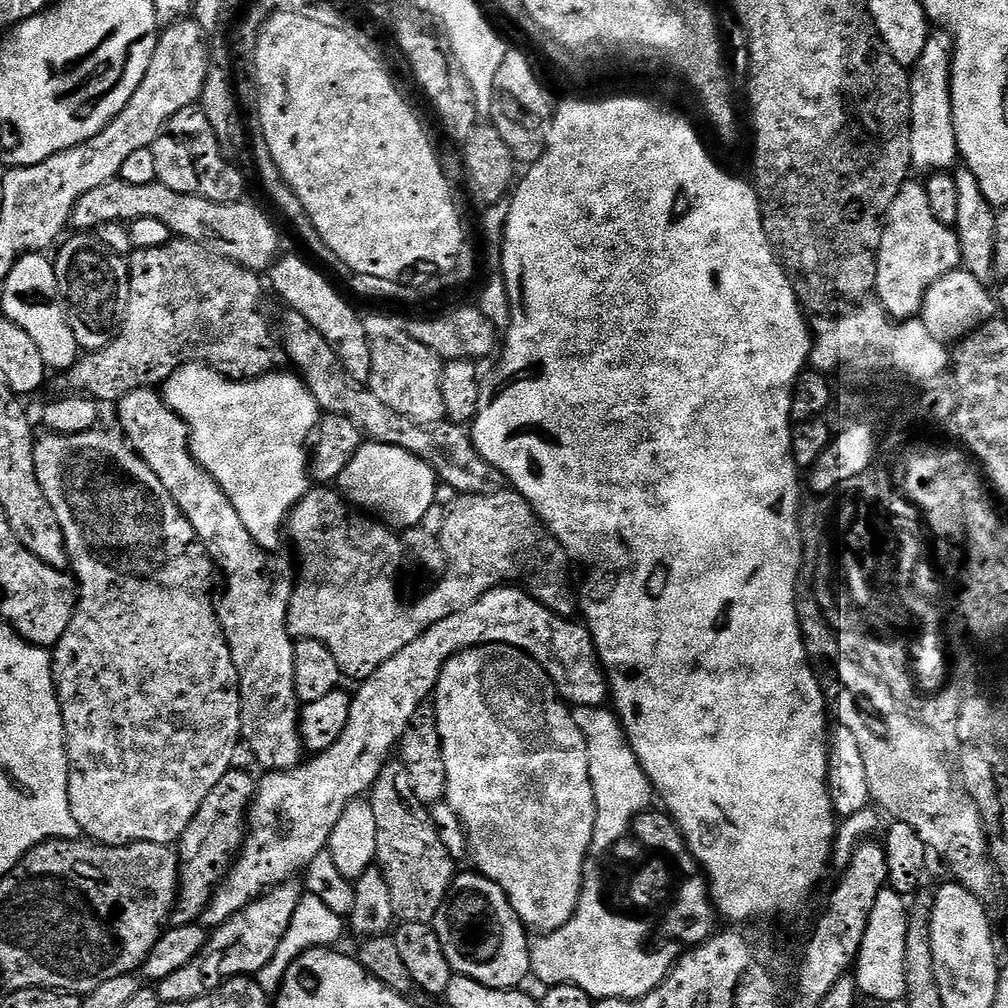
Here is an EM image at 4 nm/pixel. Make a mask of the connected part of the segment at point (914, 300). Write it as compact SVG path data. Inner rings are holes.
M909 182L898 190L898 198L888 211L878 254L878 274L874 296L893 321L905 322L919 317L927 291L944 275L961 267L960 247L955 231L934 218L928 189L923 183Z

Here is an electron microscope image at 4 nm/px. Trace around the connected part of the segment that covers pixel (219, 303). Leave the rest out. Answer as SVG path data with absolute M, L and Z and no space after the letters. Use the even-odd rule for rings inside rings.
M173 238L166 246L154 246L154 250L135 249L128 260L128 285L130 286L130 298L126 306L128 318L121 326L118 335L109 344L95 350L85 351L74 367L63 373L65 393L79 394L85 398L91 398L101 405L115 405L122 398L126 398L126 394L137 392L140 388L155 389L157 386L163 385L164 381L169 380L177 370L185 368L187 364L203 364L213 368L228 380L257 380L260 376L277 371L285 363L286 357L281 341L278 339L277 329L275 332L271 322L268 321L268 312L264 309L266 284L265 281L263 284L260 279L261 277L257 273L243 268L240 264L235 264L232 260L224 259L211 248L196 244L193 240Z

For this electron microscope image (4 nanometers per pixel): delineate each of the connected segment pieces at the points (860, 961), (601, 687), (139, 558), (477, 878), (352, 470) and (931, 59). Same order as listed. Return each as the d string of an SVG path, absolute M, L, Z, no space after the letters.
M887 886L874 902L872 917L866 926L866 934L854 965L856 987L861 997L869 996L884 1004L903 1001L906 997L906 930L910 908L904 904L907 904L905 897Z
M501 586L498 588L491 588L486 594L482 594L482 598L478 598L478 602L474 602L470 606L466 606L466 610L458 610L458 614L450 614L450 618L442 618L442 622L438 622L434 626L426 629L418 638L414 638L414 642L410 642L410 646L405 646L404 649L398 650L398 654L391 656L386 662L382 662L382 666L378 666L378 670L374 670L374 674L370 674L370 678L359 681L357 692L352 696L352 705L350 706L350 718L346 730L342 730L342 734L333 744L328 747L325 752L315 753L312 760L305 759L303 762L296 765L294 768L286 768L283 770L268 770L259 777L256 786L256 796L252 800L252 806L248 810L248 831L244 838L244 846L240 849L237 857L232 862L231 868L228 870L228 875L220 881L220 887L217 888L216 893L212 895L212 900L206 906L206 910L201 914L198 921L201 928L205 930L215 930L220 928L227 920L234 918L234 914L238 914L246 906L250 906L259 896L269 892L271 888L277 888L279 884L289 883L293 879L292 876L296 871L307 869L310 862L314 862L314 858L318 858L328 847L328 839L334 830L335 823L338 818L342 816L342 810L346 808L351 800L359 800L365 794L371 793L374 782L378 778L378 774L382 772L385 764L388 763L390 757L397 751L398 741L404 736L406 726L410 722L410 718L416 716L417 710L421 704L425 703L435 693L436 683L440 677L440 671L443 670L445 662L451 656L456 656L460 652L464 652L467 648L477 648L483 644L505 644L511 648L522 650L530 658L534 658L534 662L538 662L538 666L542 666L542 670L546 670L546 674L552 679L552 683L556 685L556 690L559 692L561 698L569 705L578 708L599 708L607 705L610 700L610 689L608 686L608 677L606 669L600 663L600 655L596 653L596 647L592 641L592 636L588 633L587 627L583 623L577 622L572 618L565 618L551 612L546 605L541 604L540 601L535 600L533 596L529 596L527 591L520 586Z
M85 430L69 436L47 434L36 440L34 450L34 470L38 474L42 494L46 494L46 502L50 502L50 507L58 517L58 526L62 526L66 550L70 554L70 568L78 581L76 612L72 615L70 626L66 626L66 634L62 634L52 652L52 677L56 683L56 697L64 723L64 747L68 750L70 810L81 833L97 844L119 846L150 842L172 846L179 841L186 826L190 826L194 814L198 814L198 806L206 802L206 794L210 794L210 790L214 790L214 786L218 786L218 782L222 782L222 778L226 778L226 774L237 763L236 747L242 744L240 683L232 651L220 625L218 604L214 596L212 600L212 557L166 486L158 482L158 474L146 466L146 462L119 431L100 431Z
M475 870L461 871L452 878L452 888L448 897L442 902L438 914L432 919L432 927L438 934L438 942L442 942L442 950L450 962L453 973L474 978L474 982L482 982L482 986L491 988L520 988L524 979L529 979L532 971L532 949L530 932L512 909L508 896L490 878L480 875Z
M364 442L361 443L358 454L354 454L354 458L350 458L350 466L346 466L346 470L342 470L338 488L344 499L355 505L357 509L371 514L375 519L393 529L403 530L420 526L423 519L426 518L426 512L437 504L438 477L429 464L422 462L414 454L410 454L398 446Z
M947 34L929 35L922 58L910 70L912 95L912 133L910 154L912 167L918 173L944 174L958 164L954 114L952 113L952 53L954 41Z

